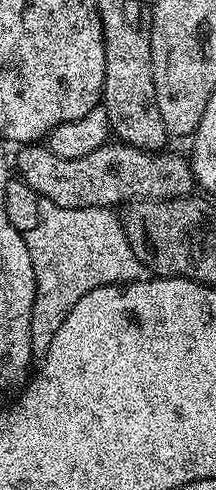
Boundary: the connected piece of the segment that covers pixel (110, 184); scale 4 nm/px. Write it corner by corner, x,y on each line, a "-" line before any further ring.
120,141
96,148
96,152
88,152
88,156
76,160
56,156
50,149
40,144
26,144
19,150
22,151
18,154
18,166
16,162
17,177
21,178
24,184
28,184
28,188
36,191
39,198
60,208
96,208
97,206
118,208
123,204
139,200
184,198
193,191
190,189
195,189
196,186
194,170
183,155
181,158
178,154
138,150
135,146
127,146

